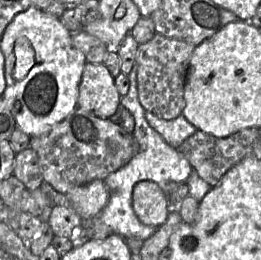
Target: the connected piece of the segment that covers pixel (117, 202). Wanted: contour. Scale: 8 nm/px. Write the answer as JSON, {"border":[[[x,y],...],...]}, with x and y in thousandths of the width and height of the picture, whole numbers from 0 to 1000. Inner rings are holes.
{"border":[[[521,238],[487,288],[498,315],[494,350],[479,369],[464,373],[460,404],[479,412],[513,450],[517,488],[506,527],[521,558],[521,585],[483,635],[402,685],[398,700],[418,738],[418,769],[375,831],[421,873],[433,900],[475,919],[521,915],[552,927],[590,900],[598,877],[552,865],[521,831],[506,796],[513,715],[536,696],[582,696],[613,715],[621,731],[640,704],[659,696],[716,704],[736,638],[697,588],[648,562],[563,469],[556,454],[559,427],[529,381]]]}

